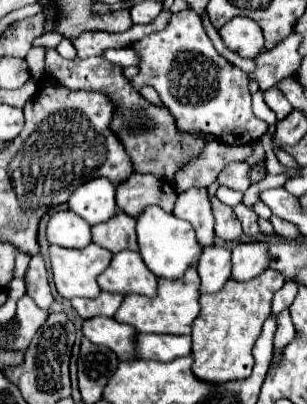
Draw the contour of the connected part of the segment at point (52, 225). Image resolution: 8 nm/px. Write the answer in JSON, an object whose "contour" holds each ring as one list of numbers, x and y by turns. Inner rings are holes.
{"contour":[[58,210,46,228,46,236,50,244,64,248,84,248,92,242,90,224,74,214,72,210]]}

